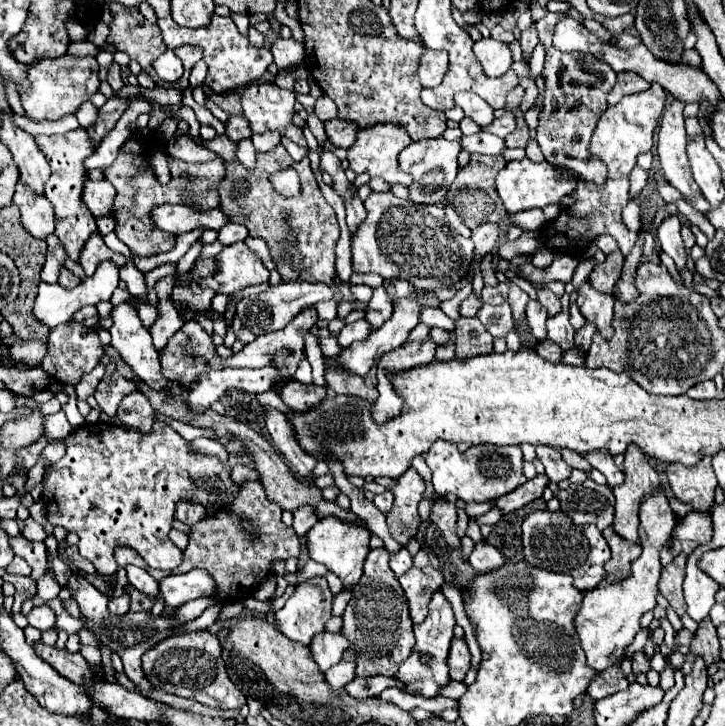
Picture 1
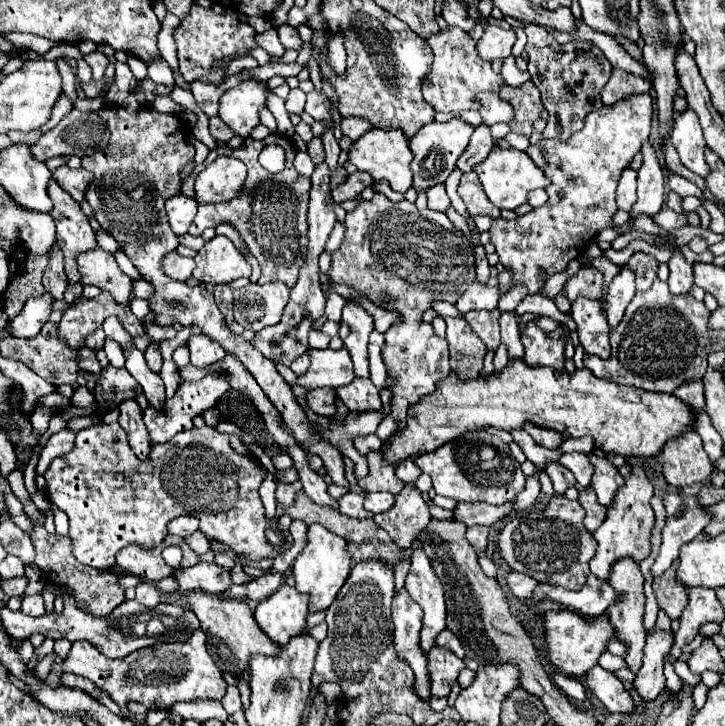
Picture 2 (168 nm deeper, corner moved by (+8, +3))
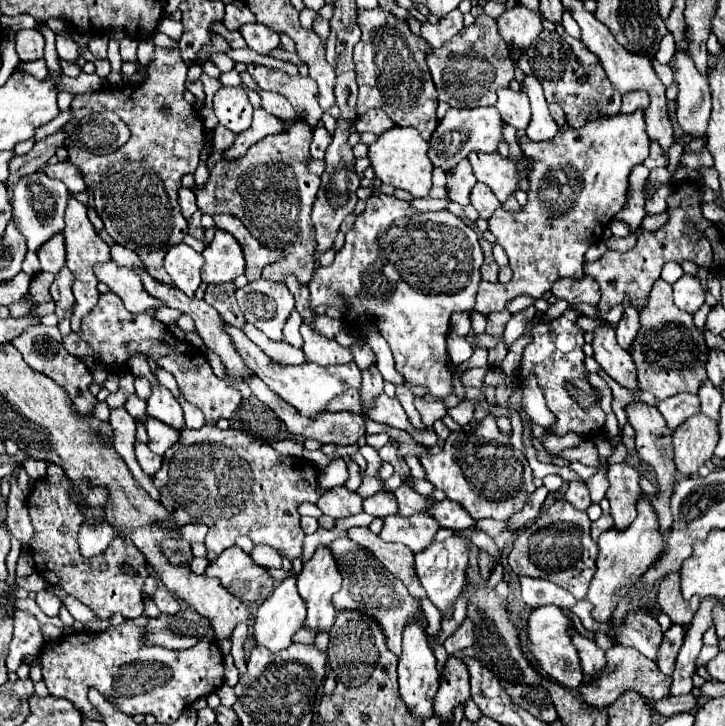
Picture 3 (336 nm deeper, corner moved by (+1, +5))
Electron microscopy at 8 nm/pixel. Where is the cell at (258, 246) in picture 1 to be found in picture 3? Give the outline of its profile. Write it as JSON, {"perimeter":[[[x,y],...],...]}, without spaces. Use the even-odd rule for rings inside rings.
{"perimeter":[[[249,234],[249,242],[239,242],[245,254],[245,276],[247,280],[257,280],[261,278],[261,270],[273,262],[279,262],[283,258],[281,250],[273,250],[267,246],[261,246],[261,242],[257,242],[257,238],[253,238]]]}

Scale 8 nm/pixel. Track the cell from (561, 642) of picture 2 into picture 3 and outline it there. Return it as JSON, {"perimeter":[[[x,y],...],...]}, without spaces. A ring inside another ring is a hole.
{"perimeter":[[[539,606],[537,610],[531,612],[529,620],[527,620],[527,648],[533,656],[533,660],[537,662],[537,666],[557,684],[565,686],[565,688],[577,688],[583,680],[583,670],[579,664],[579,656],[577,650],[571,642],[571,636],[567,632],[569,626],[569,618],[557,608],[557,606]]]}

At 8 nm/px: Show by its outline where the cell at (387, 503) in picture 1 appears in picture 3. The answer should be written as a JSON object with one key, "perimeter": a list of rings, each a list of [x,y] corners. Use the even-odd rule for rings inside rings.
{"perimeter":[[[379,492],[367,500],[363,500],[363,508],[365,512],[373,514],[373,516],[389,516],[397,512],[397,500],[393,496],[393,492]]]}

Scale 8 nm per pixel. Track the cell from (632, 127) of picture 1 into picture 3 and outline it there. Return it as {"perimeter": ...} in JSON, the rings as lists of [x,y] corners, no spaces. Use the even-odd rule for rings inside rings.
{"perimeter":[[[637,110],[633,114],[617,114],[617,116],[601,116],[597,120],[587,122],[583,128],[559,132],[555,138],[547,142],[533,142],[527,136],[519,138],[519,146],[529,156],[533,172],[529,172],[529,190],[527,204],[521,206],[519,212],[509,212],[499,208],[487,222],[489,230],[495,234],[497,244],[503,246],[509,256],[513,278],[507,284],[501,282],[479,282],[479,290],[475,296],[475,310],[481,314],[501,312],[507,302],[515,296],[527,294],[533,298],[541,298],[555,280],[559,278],[583,278],[583,262],[589,246],[601,242],[603,232],[609,220],[623,210],[625,192],[629,188],[629,174],[635,164],[641,164],[649,154],[649,136],[645,130],[643,112]]]}

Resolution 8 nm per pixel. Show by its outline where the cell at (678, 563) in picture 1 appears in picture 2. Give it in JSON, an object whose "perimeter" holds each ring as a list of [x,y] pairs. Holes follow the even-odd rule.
{"perimeter":[[[672,564],[664,574],[656,576],[652,582],[658,606],[674,620],[680,618],[686,602],[688,602],[688,594],[686,588],[682,588],[682,584],[678,584],[676,578],[676,564]]]}

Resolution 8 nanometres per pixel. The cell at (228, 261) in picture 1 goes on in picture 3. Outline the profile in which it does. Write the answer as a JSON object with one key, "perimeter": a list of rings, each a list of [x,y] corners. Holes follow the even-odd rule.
{"perimeter":[[[217,228],[215,236],[211,240],[211,244],[201,252],[201,256],[205,258],[203,266],[201,266],[201,280],[207,284],[217,284],[217,282],[229,282],[235,280],[237,276],[241,276],[245,272],[245,258],[241,252],[239,242],[225,230]]]}

